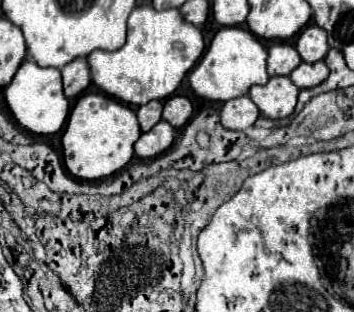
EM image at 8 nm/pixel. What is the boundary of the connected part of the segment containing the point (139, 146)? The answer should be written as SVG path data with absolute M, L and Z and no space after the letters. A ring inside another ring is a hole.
M159 121L149 133L143 133L135 143L135 155L139 159L155 159L171 147L175 131L167 121Z

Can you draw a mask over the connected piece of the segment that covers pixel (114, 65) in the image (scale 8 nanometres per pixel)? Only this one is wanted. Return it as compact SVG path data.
M149 5L135 7L127 23L127 43L117 51L93 51L87 57L93 83L127 105L141 107L153 99L169 99L183 77L203 55L205 43L199 27L187 23L177 9L155 11Z

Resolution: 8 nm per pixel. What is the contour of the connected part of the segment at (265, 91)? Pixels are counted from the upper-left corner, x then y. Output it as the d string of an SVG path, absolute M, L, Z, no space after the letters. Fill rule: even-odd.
M271 77L267 85L255 85L249 91L251 101L267 119L285 119L295 111L299 89L289 77Z

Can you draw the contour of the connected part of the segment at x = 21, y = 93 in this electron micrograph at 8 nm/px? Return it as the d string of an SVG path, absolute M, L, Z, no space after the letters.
M31 59L23 61L23 65L15 73L13 81L5 87L5 101L7 101L13 117L17 119L17 123L35 135L57 133L69 117L69 101L63 95L59 69L53 69L53 67L43 69Z

